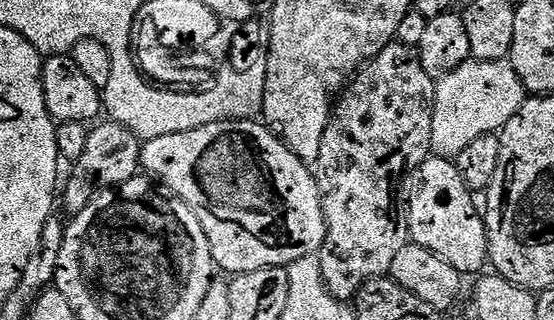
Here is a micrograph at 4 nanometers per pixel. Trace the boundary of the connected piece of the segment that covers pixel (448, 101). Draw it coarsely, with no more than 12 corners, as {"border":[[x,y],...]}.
{"border":[[505,60],[435,85],[436,156],[498,134],[529,99]]}

